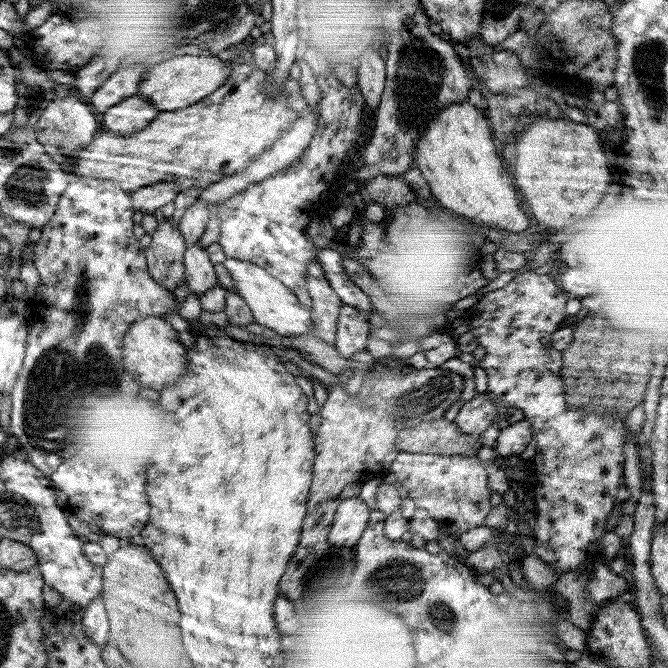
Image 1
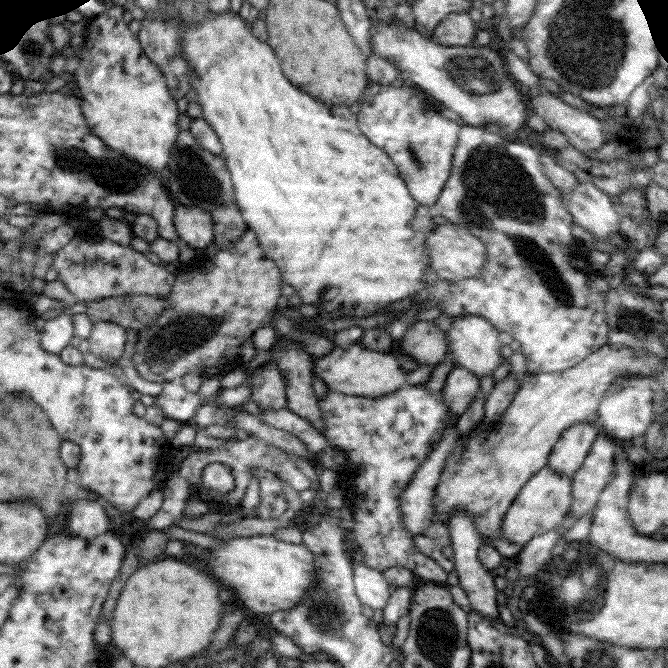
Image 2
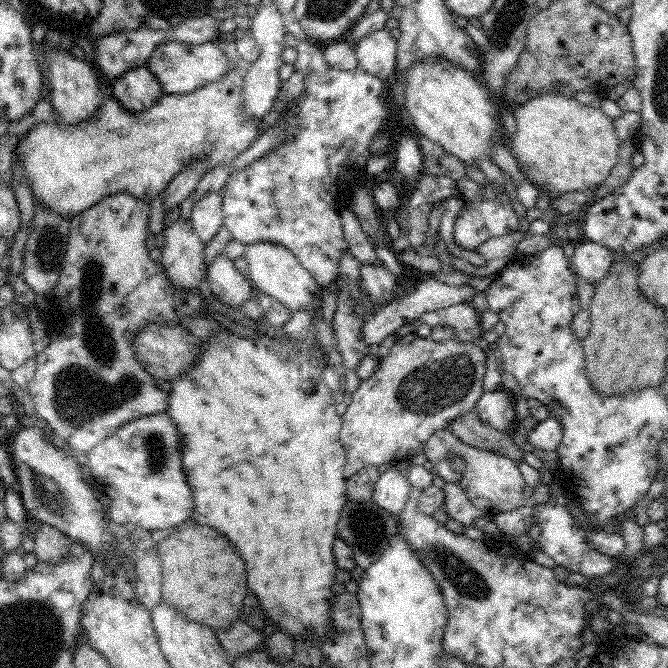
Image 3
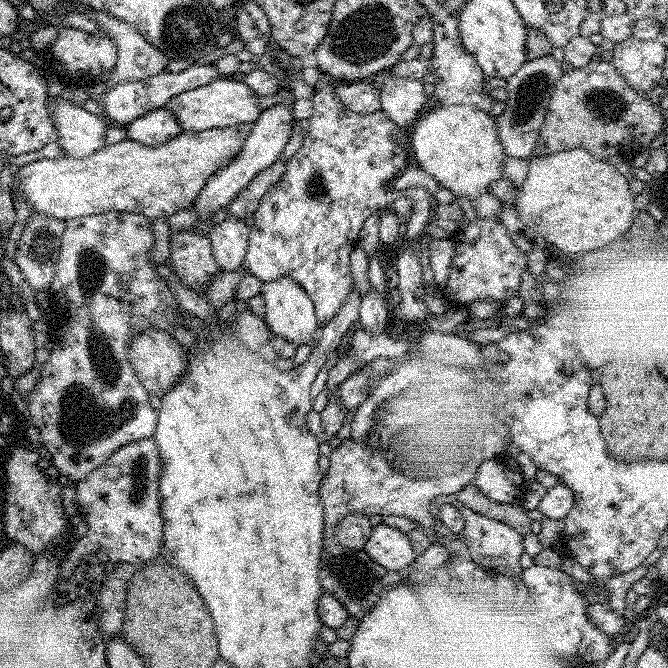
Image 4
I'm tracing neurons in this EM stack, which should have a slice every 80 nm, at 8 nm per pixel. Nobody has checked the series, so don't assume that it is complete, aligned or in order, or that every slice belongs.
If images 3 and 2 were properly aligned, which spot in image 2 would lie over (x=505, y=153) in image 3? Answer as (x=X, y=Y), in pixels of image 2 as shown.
(x=226, y=567)

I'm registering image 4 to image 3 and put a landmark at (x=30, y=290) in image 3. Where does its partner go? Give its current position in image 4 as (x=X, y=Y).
(x=26, y=281)

